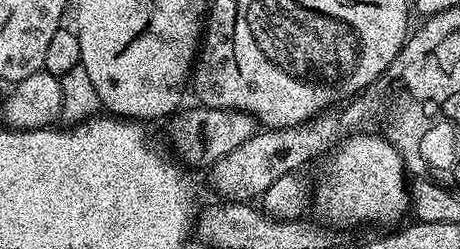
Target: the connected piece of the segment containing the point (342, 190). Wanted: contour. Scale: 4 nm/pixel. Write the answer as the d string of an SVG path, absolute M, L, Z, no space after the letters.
M357 132L343 139L335 147L332 156L332 171L328 178L321 180L320 187L314 190L314 212L316 208L317 219L334 228L338 225L354 226L358 222L396 222L409 211L410 182L404 179L404 157L396 151L394 144L390 144L379 133Z

